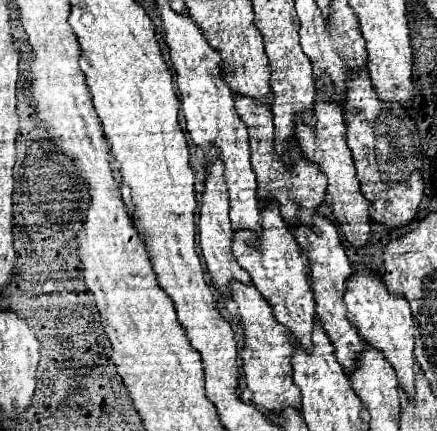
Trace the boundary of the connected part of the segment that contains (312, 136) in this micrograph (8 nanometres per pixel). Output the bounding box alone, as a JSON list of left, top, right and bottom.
[297,75,371,245]

